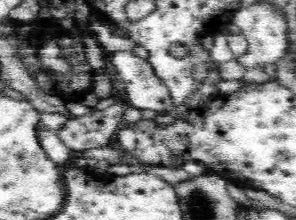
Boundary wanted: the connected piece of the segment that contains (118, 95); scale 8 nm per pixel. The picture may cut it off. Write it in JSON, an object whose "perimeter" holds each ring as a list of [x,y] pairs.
{"perimeter":[[[102,49],[104,56],[103,62],[105,63],[106,74],[111,78],[113,85],[113,92],[111,98],[113,98],[113,104],[107,106],[104,110],[96,110],[90,114],[85,114],[83,116],[69,116],[67,121],[61,128],[56,130],[56,136],[68,147],[71,151],[87,151],[89,149],[104,147],[110,144],[114,144],[114,136],[118,125],[123,121],[123,112],[128,106],[128,101],[125,98],[124,84],[116,74],[114,70],[114,65],[111,63],[111,54],[106,53]]]}

